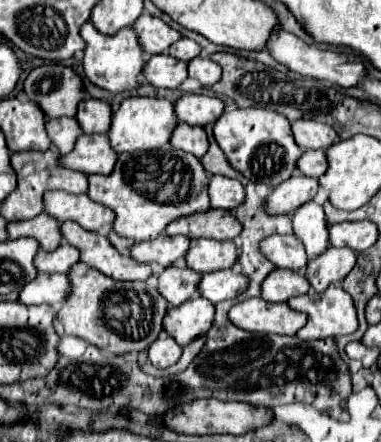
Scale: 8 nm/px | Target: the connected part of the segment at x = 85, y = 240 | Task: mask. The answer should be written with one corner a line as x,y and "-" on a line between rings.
64,221
60,229
64,239
80,251
80,261
108,277
120,281
144,281
152,275
148,263
138,263
128,255
120,255
104,235
86,231
74,221

